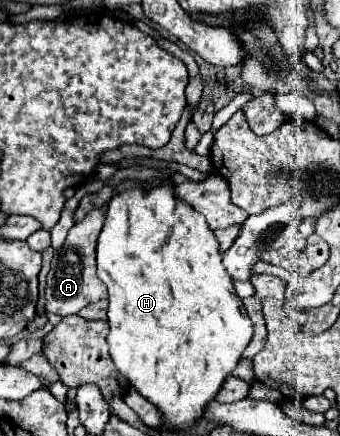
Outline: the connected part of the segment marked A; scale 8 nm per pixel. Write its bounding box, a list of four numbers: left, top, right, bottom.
[45,203,107,317]

